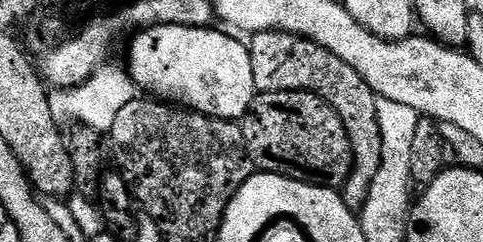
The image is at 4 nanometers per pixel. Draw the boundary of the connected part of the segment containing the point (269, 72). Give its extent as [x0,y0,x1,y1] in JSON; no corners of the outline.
[248,31,383,211]

